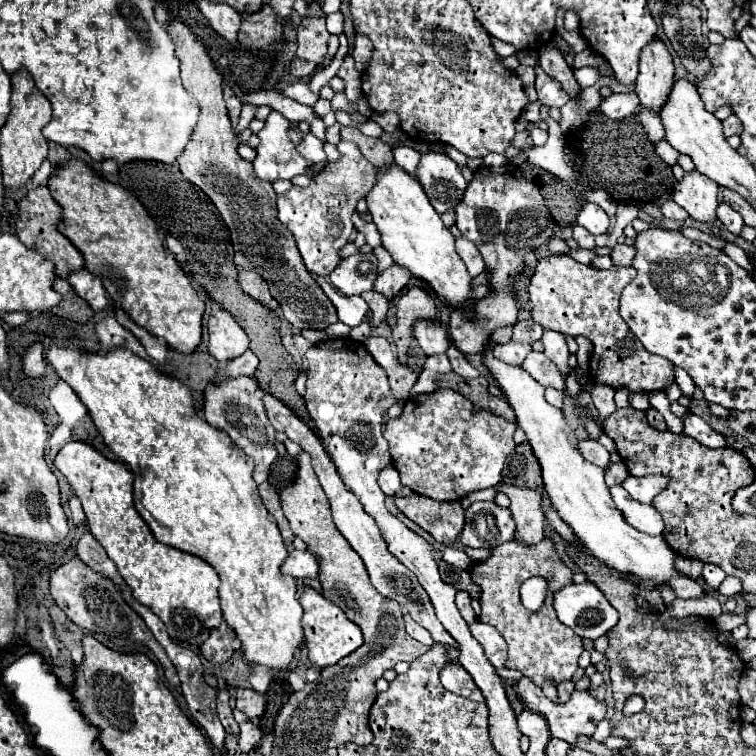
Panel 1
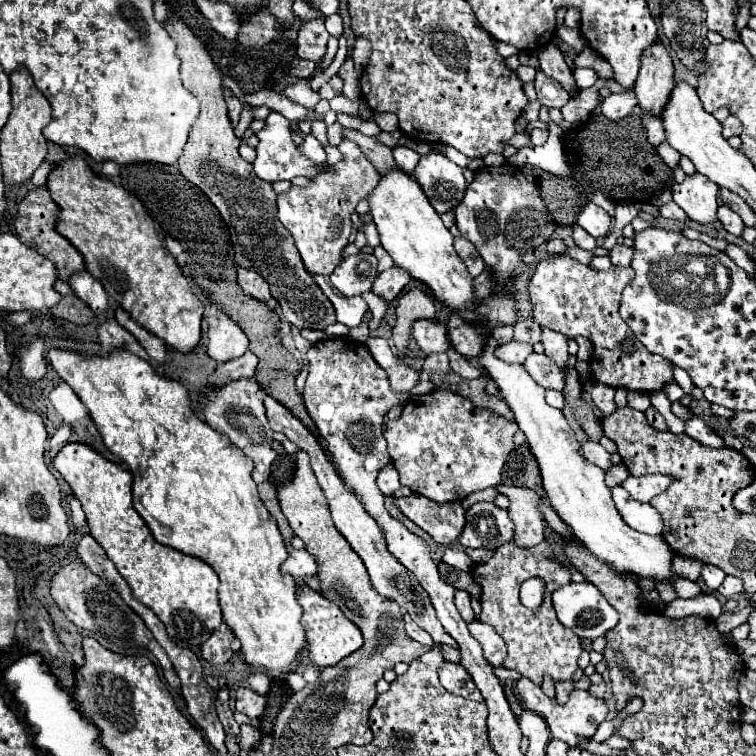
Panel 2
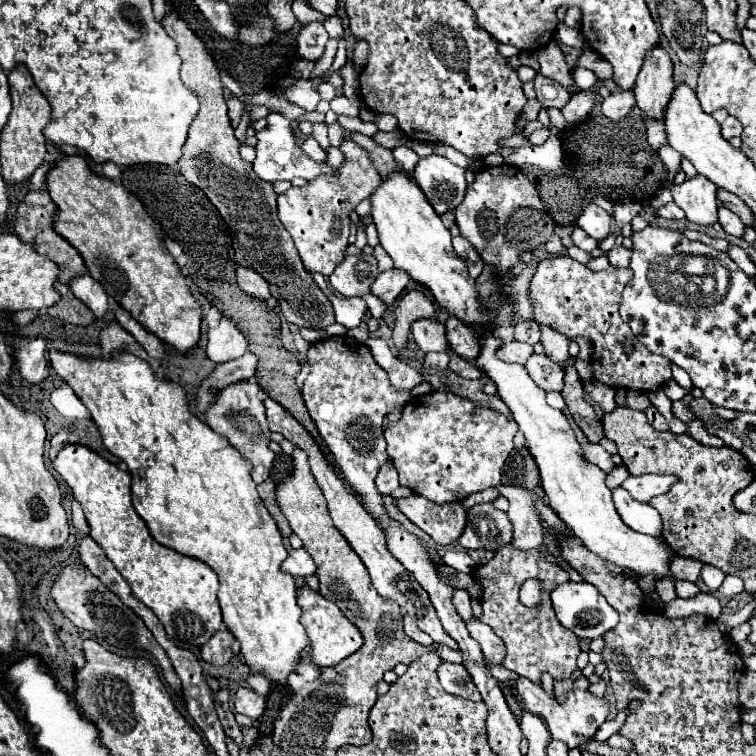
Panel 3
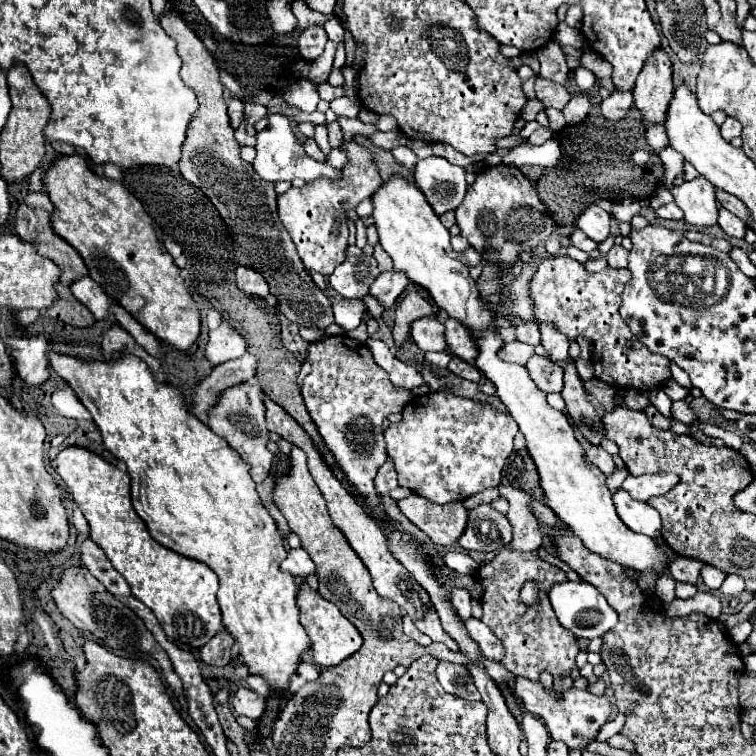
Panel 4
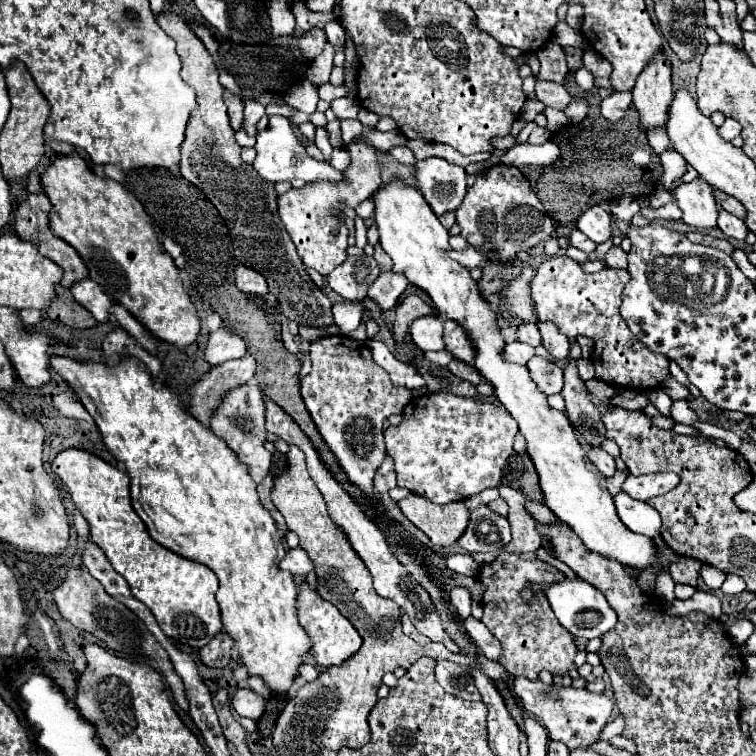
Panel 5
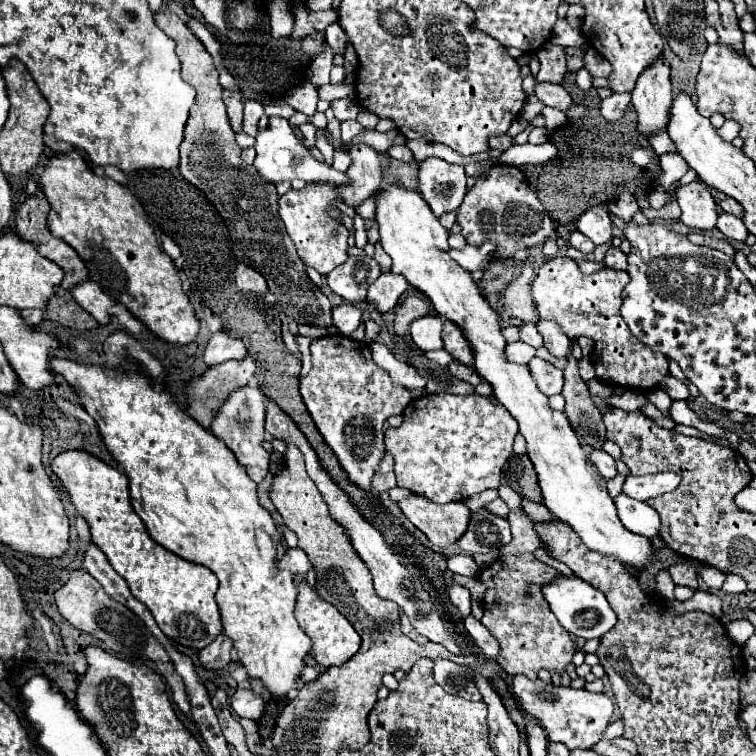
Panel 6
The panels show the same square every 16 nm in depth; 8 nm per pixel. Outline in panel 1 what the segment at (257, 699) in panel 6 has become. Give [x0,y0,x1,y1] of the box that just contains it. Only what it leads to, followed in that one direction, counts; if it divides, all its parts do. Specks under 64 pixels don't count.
[236,688,266,716]

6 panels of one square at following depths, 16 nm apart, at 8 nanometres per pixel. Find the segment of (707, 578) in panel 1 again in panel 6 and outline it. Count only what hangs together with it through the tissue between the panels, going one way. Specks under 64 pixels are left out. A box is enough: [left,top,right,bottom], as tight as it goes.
[700,566,726,590]

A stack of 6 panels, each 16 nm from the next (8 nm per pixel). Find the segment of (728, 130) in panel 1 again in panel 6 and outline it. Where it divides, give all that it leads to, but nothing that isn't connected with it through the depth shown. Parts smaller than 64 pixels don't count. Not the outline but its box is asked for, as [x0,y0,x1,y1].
[716,120,738,142]

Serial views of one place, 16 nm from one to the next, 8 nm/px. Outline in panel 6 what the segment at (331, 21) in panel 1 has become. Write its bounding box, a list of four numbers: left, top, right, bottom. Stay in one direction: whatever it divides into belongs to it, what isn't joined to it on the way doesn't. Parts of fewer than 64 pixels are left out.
[326,24,348,54]

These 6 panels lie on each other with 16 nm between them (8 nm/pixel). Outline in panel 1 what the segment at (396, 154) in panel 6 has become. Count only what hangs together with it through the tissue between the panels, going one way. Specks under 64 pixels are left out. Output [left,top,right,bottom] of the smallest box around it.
[394,146,420,174]

